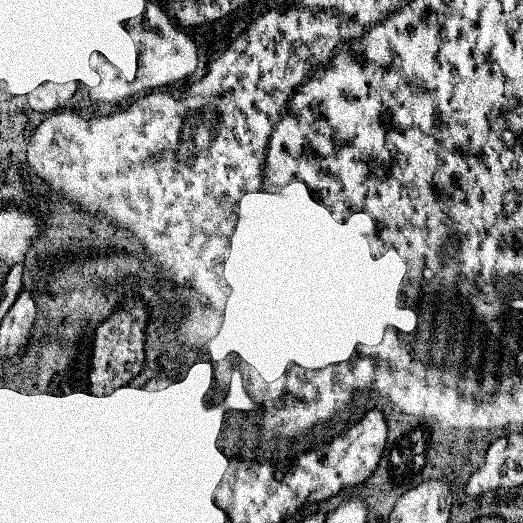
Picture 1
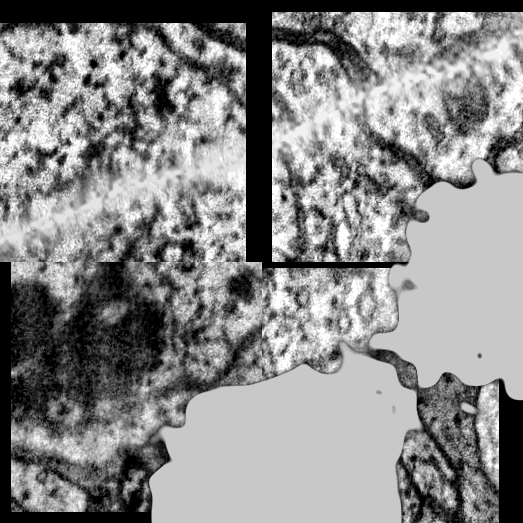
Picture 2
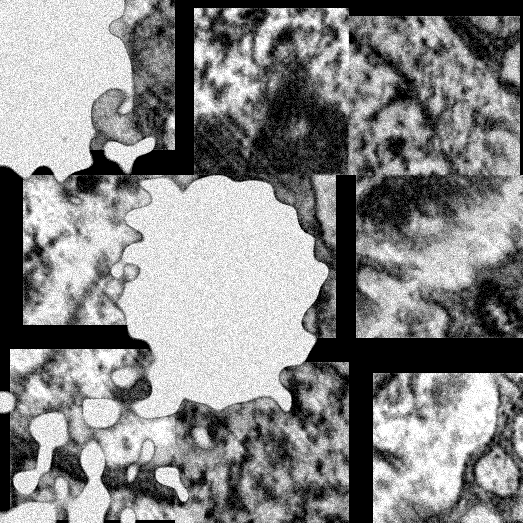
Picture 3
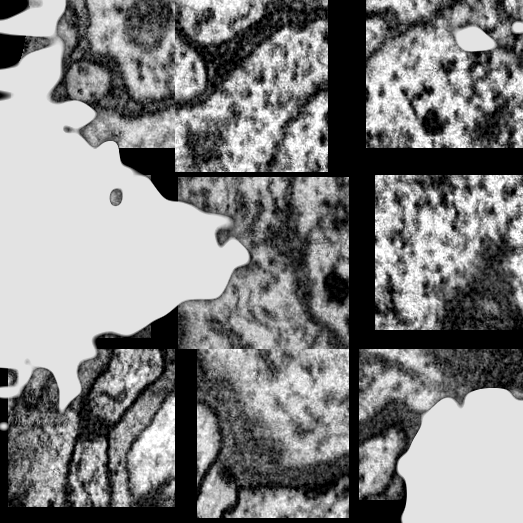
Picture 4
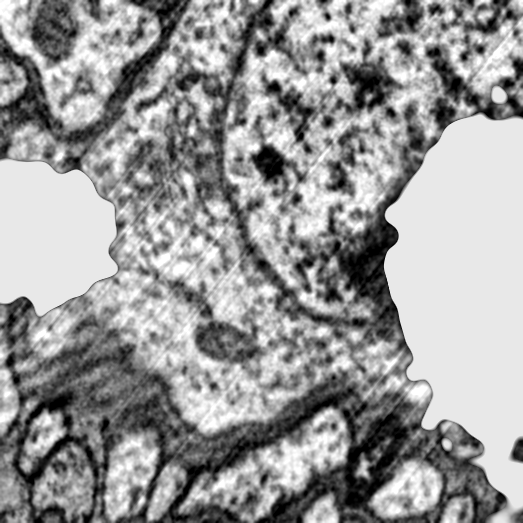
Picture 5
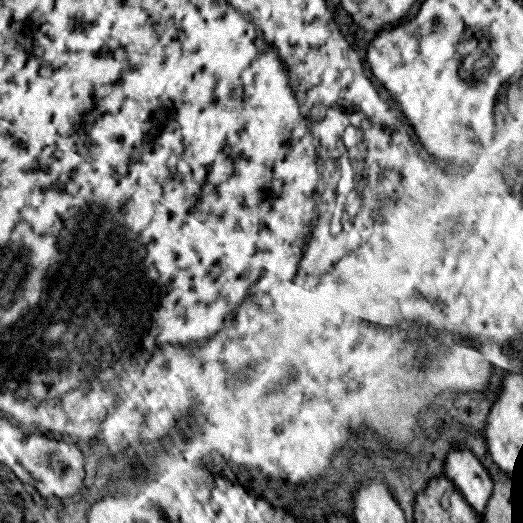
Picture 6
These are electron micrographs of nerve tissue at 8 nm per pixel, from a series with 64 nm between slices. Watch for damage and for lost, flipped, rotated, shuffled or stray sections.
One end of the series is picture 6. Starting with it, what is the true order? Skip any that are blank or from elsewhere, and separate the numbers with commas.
6, 5, 3, 2, 4, 1

